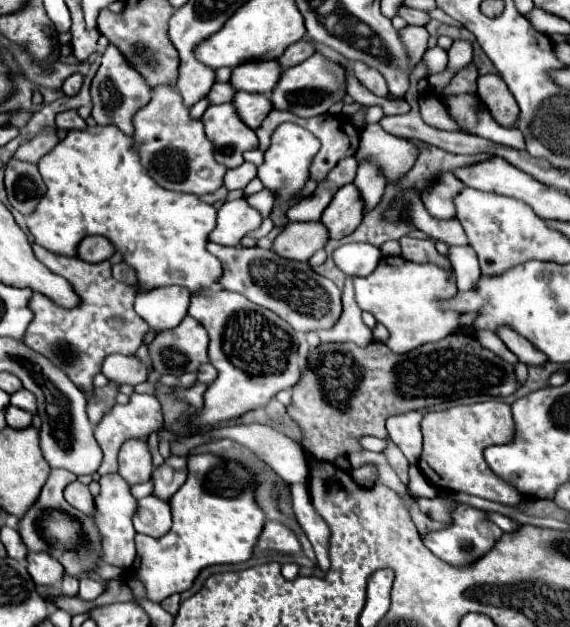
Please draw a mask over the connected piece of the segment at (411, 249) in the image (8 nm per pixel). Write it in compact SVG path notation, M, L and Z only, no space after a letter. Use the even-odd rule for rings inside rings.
M402 237L400 239L402 245L402 257L414 263L436 263L444 269L448 269L450 261L440 255L434 249L434 241L432 239L410 239L410 237Z

